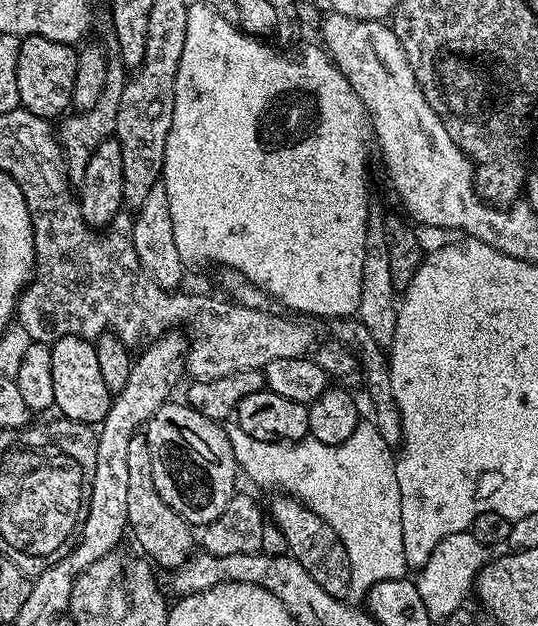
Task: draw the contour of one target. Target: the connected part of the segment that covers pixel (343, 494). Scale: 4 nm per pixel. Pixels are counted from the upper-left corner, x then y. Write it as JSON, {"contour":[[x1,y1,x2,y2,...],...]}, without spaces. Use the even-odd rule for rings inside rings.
{"contour":[[359,420,356,431,352,431,349,439,339,445,320,443,313,439,303,439,301,441,261,441,260,439,252,439,252,435,248,435,248,431,241,429,237,423,227,424,225,430,228,439,232,443,232,451,234,452,234,458,238,461,238,468,245,476,247,473,256,484,271,485,272,488,278,489,274,491,281,491,283,494,295,497,306,508,311,509,316,515,320,515,320,519,324,519,324,523,328,523,328,527,332,527,332,531,336,531,336,535,340,535,340,543,344,543,344,551,348,551,348,559,350,560,349,596,351,598,365,598,366,594,370,592,370,589,376,583,384,583,388,579,400,579,407,576,408,570,406,560,404,559,404,531,400,531,400,483,396,483,396,471,394,470,396,453,388,443,384,443,380,431,376,431,373,420]]}

